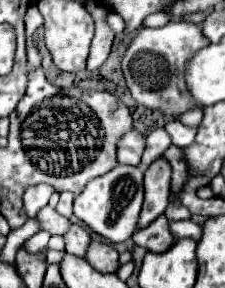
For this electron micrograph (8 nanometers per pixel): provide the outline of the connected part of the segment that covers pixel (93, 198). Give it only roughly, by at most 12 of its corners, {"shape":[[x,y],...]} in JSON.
{"shape":[[117,164],[75,198],[75,216],[109,242],[133,236],[143,170]]}

